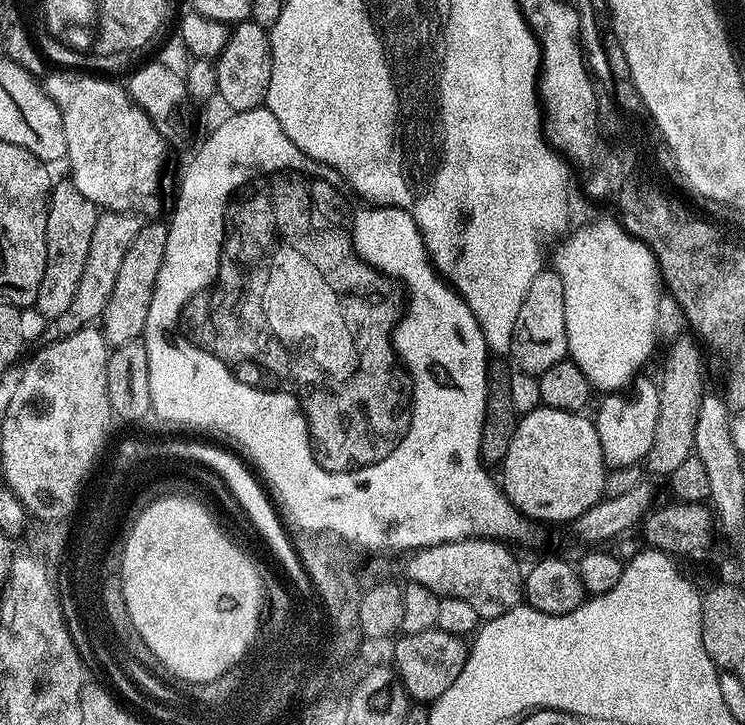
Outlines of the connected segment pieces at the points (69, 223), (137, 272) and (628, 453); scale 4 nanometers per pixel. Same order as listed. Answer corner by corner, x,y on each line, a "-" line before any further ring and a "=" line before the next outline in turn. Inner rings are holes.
57,179
52,186
52,197
48,203
46,218
46,270
42,274
42,286
38,286
35,311
45,316
45,321
56,320
74,302
78,282
82,282
82,270
86,270
86,258
90,254
90,238
94,238
94,226
98,209
71,179
=
148,222
141,226
138,238
130,242
130,250
126,250
126,258
122,258
122,267
114,282
114,294
110,294
110,302
106,302
102,317
102,331
109,345
125,344
143,337
146,314
150,314
150,298
154,298
154,282
158,282
158,270
162,270
162,258
166,258
168,225
156,223
160,222
=
640,380
631,381
628,393
616,390
603,397
600,409
594,415
598,442
602,446
605,465
609,469
628,467
639,464
648,455
654,443
654,430
657,429
659,408
659,387
657,381

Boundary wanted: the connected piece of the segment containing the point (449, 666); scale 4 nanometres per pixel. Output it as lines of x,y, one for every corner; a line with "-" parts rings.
435,627
422,634
401,635
393,646
390,660
394,665
394,676
406,693
409,701
431,702
437,700
450,686
454,686
454,678
462,674
462,666
468,657
469,645
461,637
446,634

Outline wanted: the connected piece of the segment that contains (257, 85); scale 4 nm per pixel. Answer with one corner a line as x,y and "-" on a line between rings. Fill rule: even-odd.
250,18
239,21
229,31
222,54
214,61
217,70
218,100
232,112
245,112
261,107
267,101
272,69
272,41
269,29

